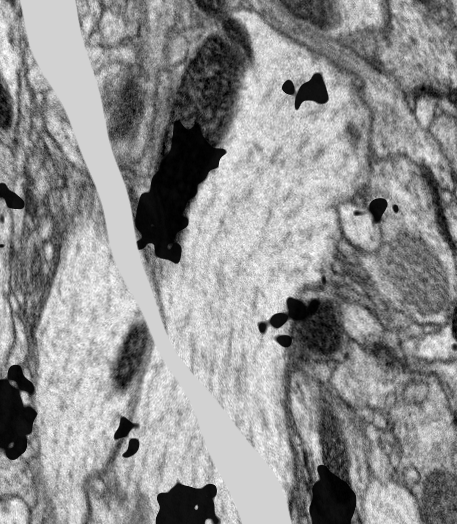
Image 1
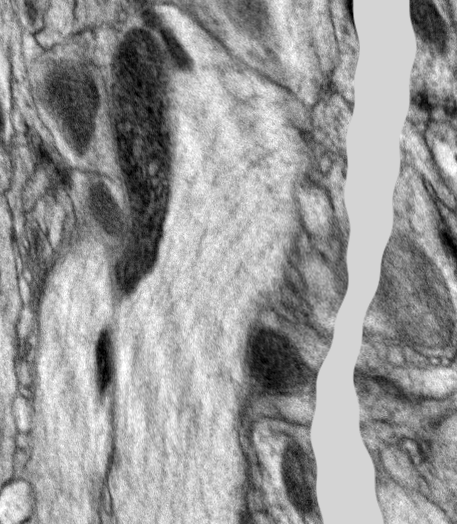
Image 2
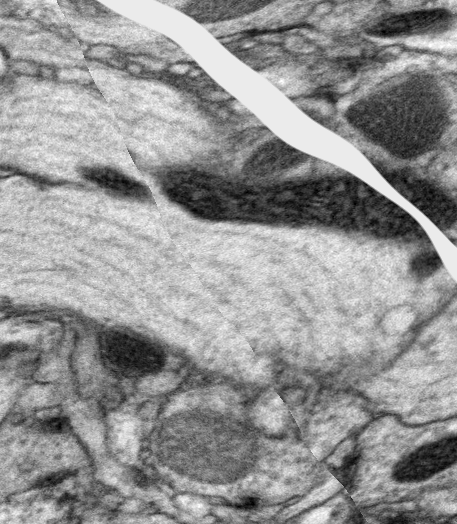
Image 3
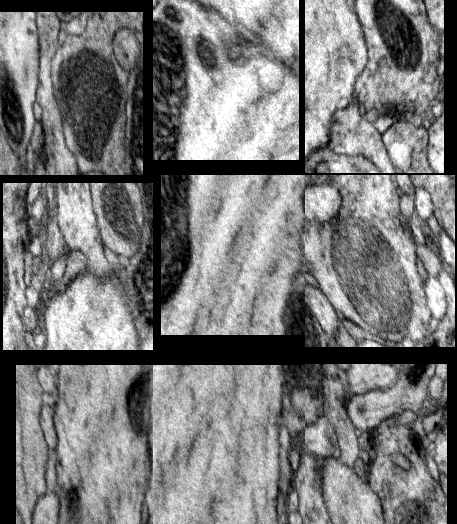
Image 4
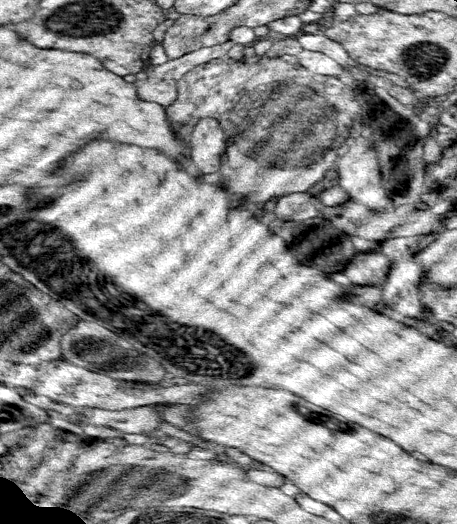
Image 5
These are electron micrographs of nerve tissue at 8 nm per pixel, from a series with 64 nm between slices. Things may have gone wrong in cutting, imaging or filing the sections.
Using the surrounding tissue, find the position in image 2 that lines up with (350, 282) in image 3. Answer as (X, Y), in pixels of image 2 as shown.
(211, 129)

